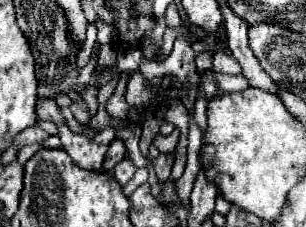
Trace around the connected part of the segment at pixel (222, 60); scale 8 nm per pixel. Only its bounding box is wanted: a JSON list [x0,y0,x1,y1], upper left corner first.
[211,50,242,75]

